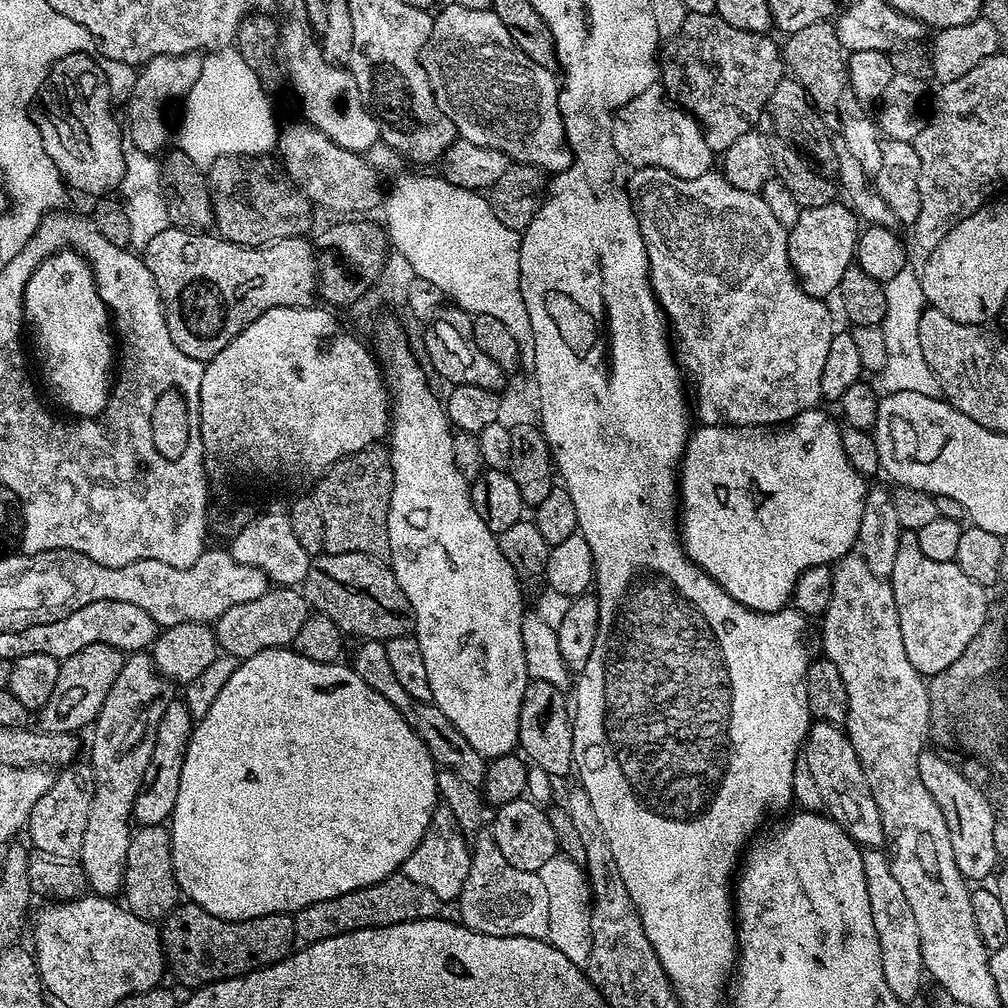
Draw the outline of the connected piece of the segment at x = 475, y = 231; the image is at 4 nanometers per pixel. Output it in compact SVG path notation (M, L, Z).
M439 175L404 176L392 189L387 189L382 200L383 227L388 233L391 247L405 252L414 274L424 276L426 282L438 286L455 307L469 314L490 314L503 322L511 336L520 340L521 361L531 361L534 354L534 334L530 326L530 314L526 314L526 302L520 289L520 237L521 233L502 226L494 218L494 210L488 205L487 195L471 188L454 186Z

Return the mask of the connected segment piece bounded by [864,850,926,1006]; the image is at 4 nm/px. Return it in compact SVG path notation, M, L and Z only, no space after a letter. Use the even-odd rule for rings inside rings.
M880 850L864 852L864 869L866 870L866 890L870 893L870 914L874 914L874 930L878 930L878 944L882 954L882 972L886 986L898 998L901 1005L908 1006L920 996L920 987L926 981L926 969L922 958L922 942L918 934L918 922L902 886L894 879L889 857Z

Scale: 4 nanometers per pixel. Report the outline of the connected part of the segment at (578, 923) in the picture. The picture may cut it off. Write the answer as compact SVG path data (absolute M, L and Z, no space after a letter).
M557 854L546 862L539 871L542 886L546 886L546 895L550 898L550 930L546 937L570 962L584 966L590 958L592 935L590 934L590 914L592 913L592 890L588 887L587 875L569 856Z

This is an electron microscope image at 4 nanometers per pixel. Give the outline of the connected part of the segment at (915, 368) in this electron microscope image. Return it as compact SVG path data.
M911 267L898 270L894 278L885 284L886 318L882 325L886 338L886 366L882 373L885 393L914 390L914 394L940 396L940 383L930 370L930 362L926 362L926 354L922 354L922 341L918 338L918 324L922 322L922 314L926 301L922 294L922 282L919 275Z

